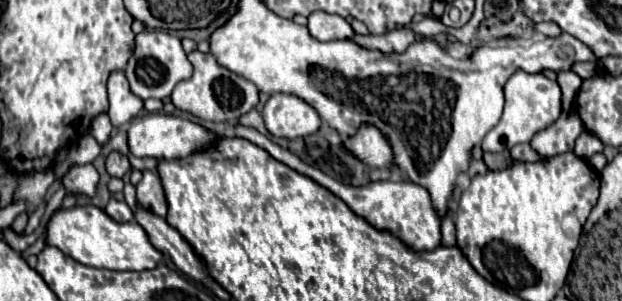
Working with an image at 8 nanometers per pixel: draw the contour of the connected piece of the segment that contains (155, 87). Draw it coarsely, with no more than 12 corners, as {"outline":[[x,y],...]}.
{"outline":[[136,35],[124,73],[134,95],[164,99],[192,77],[178,37]]}

